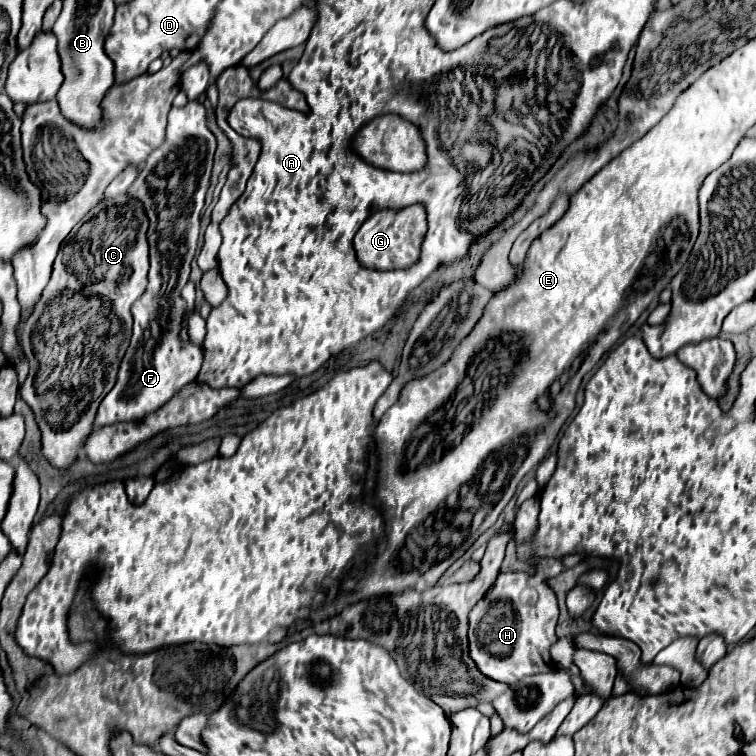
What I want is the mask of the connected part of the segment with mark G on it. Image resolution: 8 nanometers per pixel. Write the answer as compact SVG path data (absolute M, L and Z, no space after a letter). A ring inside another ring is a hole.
M422 204L406 206L402 210L374 210L354 236L354 250L358 262L374 270L410 268L420 258L422 236L426 236L426 230L426 208Z

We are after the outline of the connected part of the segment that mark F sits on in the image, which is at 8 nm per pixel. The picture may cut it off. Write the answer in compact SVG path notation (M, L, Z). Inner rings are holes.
M192 100L184 108L172 108L168 114L164 144L148 156L138 178L128 188L128 194L144 204L150 220L148 288L132 306L132 340L120 362L118 382L98 406L94 420L96 426L140 420L148 412L154 412L166 404L184 384L198 376L202 350L192 342L182 344L178 340L184 316L184 300L180 290L188 282L190 262L198 244L198 220L206 190L210 186L214 150L216 138L206 126L204 106Z

